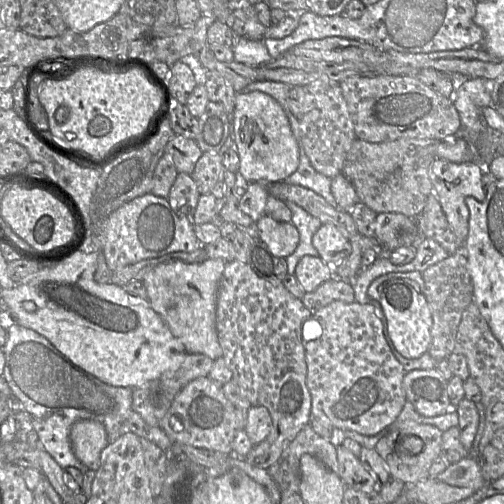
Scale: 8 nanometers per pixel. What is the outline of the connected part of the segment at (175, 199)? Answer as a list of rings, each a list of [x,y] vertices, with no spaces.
[[[179,172],[167,200],[173,211],[192,220],[200,195],[191,175]]]

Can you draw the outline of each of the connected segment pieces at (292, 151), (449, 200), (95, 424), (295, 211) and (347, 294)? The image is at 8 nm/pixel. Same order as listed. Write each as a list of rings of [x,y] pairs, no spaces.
[[[260,91],[238,92],[234,109],[234,141],[240,159],[238,173],[248,182],[284,181],[299,165],[298,146],[281,105]]]
[[[435,158],[431,164],[429,176],[433,186],[433,193],[436,194],[442,210],[447,218],[448,223],[453,229],[455,235],[458,239],[463,240],[465,248],[465,240],[468,234],[468,222],[469,222],[469,209],[465,203],[465,198],[467,196],[472,196],[479,201],[483,201],[486,197],[486,188],[482,184],[482,174],[483,169],[479,162],[463,162],[454,163],[442,158]]]
[[[79,420],[70,431],[72,449],[77,459],[89,470],[97,470],[102,451],[109,445],[103,424],[95,420]]]
[[[285,201],[285,203],[291,210],[291,222],[299,232],[299,244],[296,250],[286,258],[288,274],[292,275],[303,256],[319,256],[318,251],[313,246],[312,238],[322,226],[322,222],[296,203],[291,201]]]
[[[335,276],[316,290],[306,292],[301,300],[313,314],[333,301],[355,302],[355,292],[350,282],[344,282]]]

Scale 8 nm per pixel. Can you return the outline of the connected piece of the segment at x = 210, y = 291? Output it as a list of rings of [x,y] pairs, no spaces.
[[[206,259],[198,263],[180,261],[154,266],[143,278],[149,305],[185,346],[188,354],[204,354],[214,361],[223,355],[216,328],[216,304],[220,280],[226,263]]]

